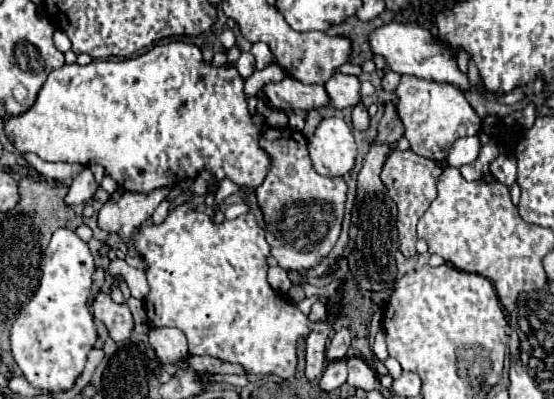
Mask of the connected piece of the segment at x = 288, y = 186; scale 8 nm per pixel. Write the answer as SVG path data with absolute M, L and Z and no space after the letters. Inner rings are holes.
M268 127L260 137L260 147L270 157L270 171L262 185L254 189L264 215L266 241L282 269L306 273L332 251L340 235L346 183L342 177L322 177L314 171L306 149L306 137L296 129Z

